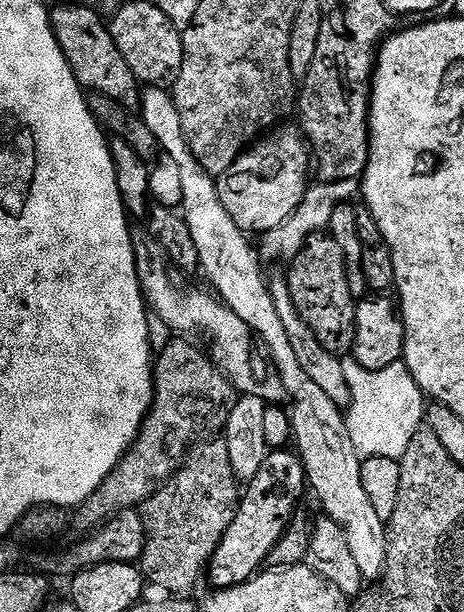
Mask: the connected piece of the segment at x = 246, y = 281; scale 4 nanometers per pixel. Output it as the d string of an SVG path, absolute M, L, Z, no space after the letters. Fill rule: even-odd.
M146 87L140 93L140 104L139 115L145 123L145 132L153 135L158 146L162 148L160 151L170 156L175 166L179 166L180 207L199 252L200 271L205 272L206 278L213 283L212 291L221 303L239 314L239 318L247 322L249 329L265 345L265 351L269 353L274 366L277 367L277 373L283 378L286 397L290 401L297 400L293 408L291 407L293 440L295 451L305 467L308 487L321 499L321 504L325 507L324 515L336 522L347 534L347 547L351 549L351 554L359 565L362 581L380 581L387 562L387 524L379 520L371 500L363 490L360 478L363 460L357 455L355 446L351 446L351 434L345 425L345 412L327 397L321 387L315 386L315 383L307 378L306 371L299 366L290 339L283 330L282 319L279 318L278 310L275 310L267 276L261 273L263 260L258 249L231 218L231 214L223 210L223 202L217 193L216 179L208 176L191 154L187 138L183 134L183 122L179 118L179 110L172 95L164 88Z

